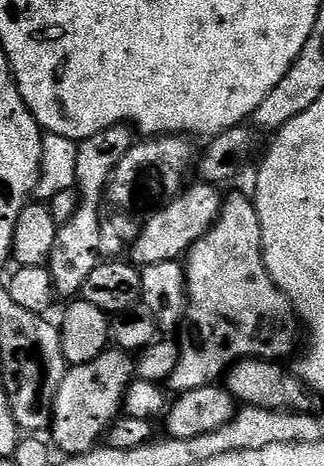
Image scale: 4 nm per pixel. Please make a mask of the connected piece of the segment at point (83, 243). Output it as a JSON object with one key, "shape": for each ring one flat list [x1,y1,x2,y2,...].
{"shape":[[117,124,116,126,108,126,108,130,100,130,100,134,92,134,86,140,79,143,78,153,76,154,78,209,72,214,72,218,68,218,68,222,60,225,56,234,56,246,52,246,52,254,50,255,48,265,48,271,54,283,55,297,77,297,81,293,84,282,88,282,88,274,92,274,92,270,96,270,96,266,100,262,100,251,98,248,100,246,101,222,104,219,103,213,98,213,102,208,101,200,103,202,107,199,107,188,117,168,117,164,128,155,135,140,136,132,133,127]]}

